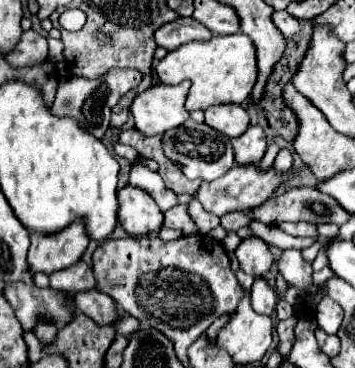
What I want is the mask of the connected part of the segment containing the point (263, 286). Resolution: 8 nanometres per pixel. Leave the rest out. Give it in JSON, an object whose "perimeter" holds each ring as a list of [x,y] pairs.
{"perimeter":[[[256,279],[254,285],[252,285],[250,299],[252,299],[252,309],[254,311],[258,311],[262,315],[272,315],[272,311],[276,307],[276,301],[278,301],[278,295],[266,283],[266,279]]]}

